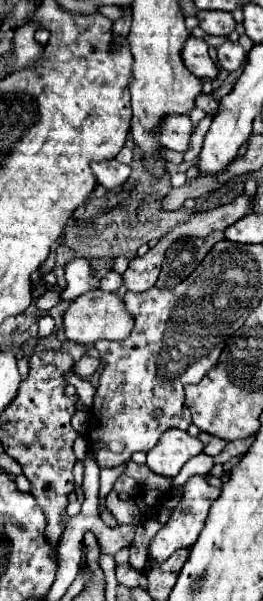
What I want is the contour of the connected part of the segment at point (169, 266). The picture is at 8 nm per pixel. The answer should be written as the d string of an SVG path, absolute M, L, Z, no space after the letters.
M216 231L216 233L210 233L206 239L188 237L188 239L176 241L164 255L162 273L156 281L156 287L170 289L180 281L184 281L202 263L206 253L222 239L224 239L224 233Z

